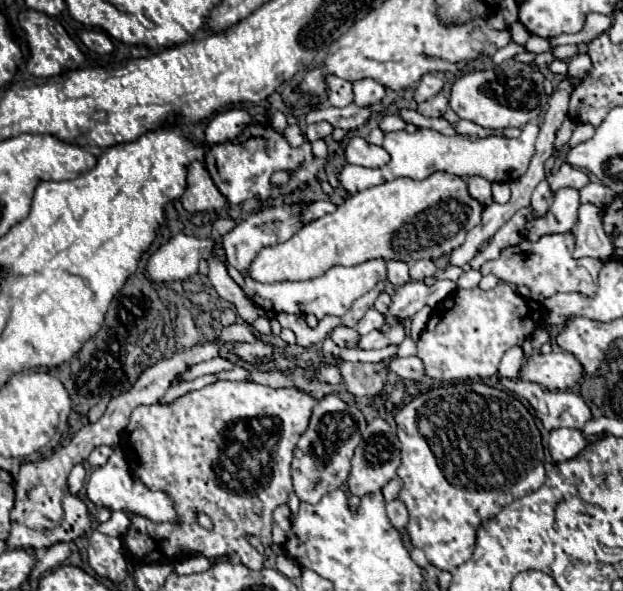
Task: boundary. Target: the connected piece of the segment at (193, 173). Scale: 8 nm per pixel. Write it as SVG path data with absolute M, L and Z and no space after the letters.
M199 160L189 164L187 188L181 196L181 204L187 212L221 210L225 206L225 198L219 194L219 190L215 190L211 176L207 174L203 162L199 162Z

